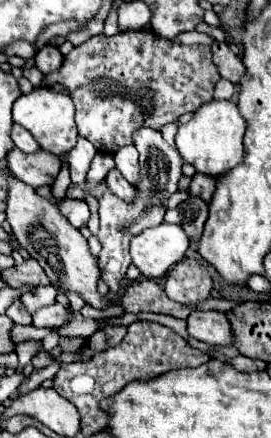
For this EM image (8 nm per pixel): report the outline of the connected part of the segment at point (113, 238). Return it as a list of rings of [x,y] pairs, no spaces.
[[[139,128],[133,134],[133,144],[137,146],[139,152],[139,166],[141,166],[141,180],[137,182],[135,190],[137,196],[133,200],[133,204],[125,204],[125,200],[111,196],[111,192],[107,190],[101,200],[99,200],[99,218],[101,218],[101,230],[99,230],[99,242],[103,246],[101,254],[99,254],[99,270],[101,270],[101,280],[109,286],[111,294],[117,294],[121,288],[121,280],[125,278],[125,272],[131,264],[131,256],[129,256],[129,242],[133,236],[141,234],[147,228],[155,228],[163,222],[165,216],[165,200],[171,198],[173,192],[177,192],[177,184],[179,178],[183,176],[181,166],[183,160],[179,156],[179,152],[169,146],[159,130],[153,128]]]

